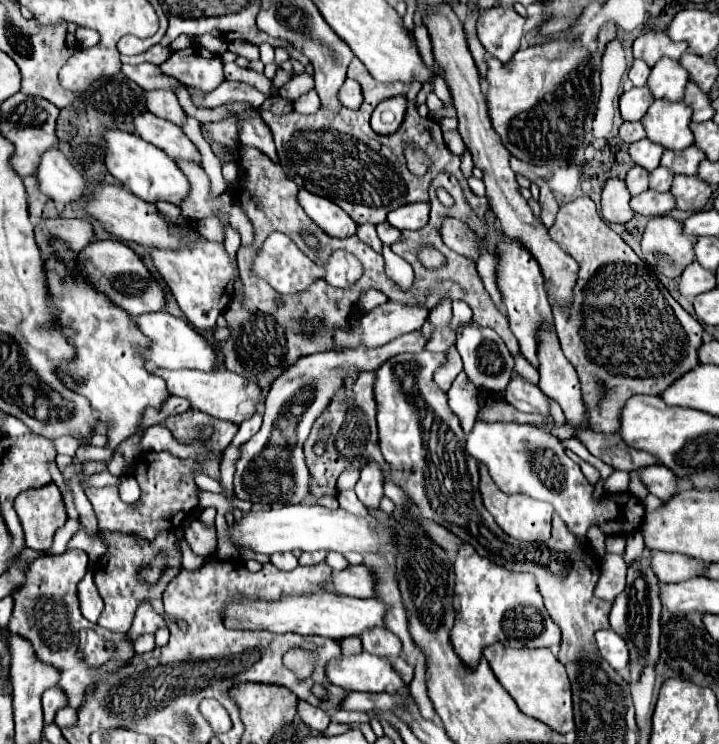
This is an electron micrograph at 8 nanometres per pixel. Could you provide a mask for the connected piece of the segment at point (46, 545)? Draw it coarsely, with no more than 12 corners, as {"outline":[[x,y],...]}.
{"outline":[[54,483],[24,491],[14,509],[24,527],[26,547],[46,553],[42,507],[64,507]]}

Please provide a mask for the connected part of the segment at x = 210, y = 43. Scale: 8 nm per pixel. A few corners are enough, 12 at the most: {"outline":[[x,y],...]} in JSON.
{"outline":[[212,35],[198,37],[204,49],[222,55],[226,43]]}

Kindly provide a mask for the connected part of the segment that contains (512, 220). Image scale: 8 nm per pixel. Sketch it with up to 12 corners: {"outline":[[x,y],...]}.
{"outline":[[444,1],[424,13],[458,131],[500,229],[538,259],[566,305],[578,265],[534,221],[486,117],[464,29]]}

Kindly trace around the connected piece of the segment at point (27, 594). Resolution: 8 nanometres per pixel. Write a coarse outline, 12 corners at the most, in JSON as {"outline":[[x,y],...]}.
{"outline":[[80,549],[40,555],[12,597],[8,631],[58,669],[78,707],[96,681],[76,657]]}

